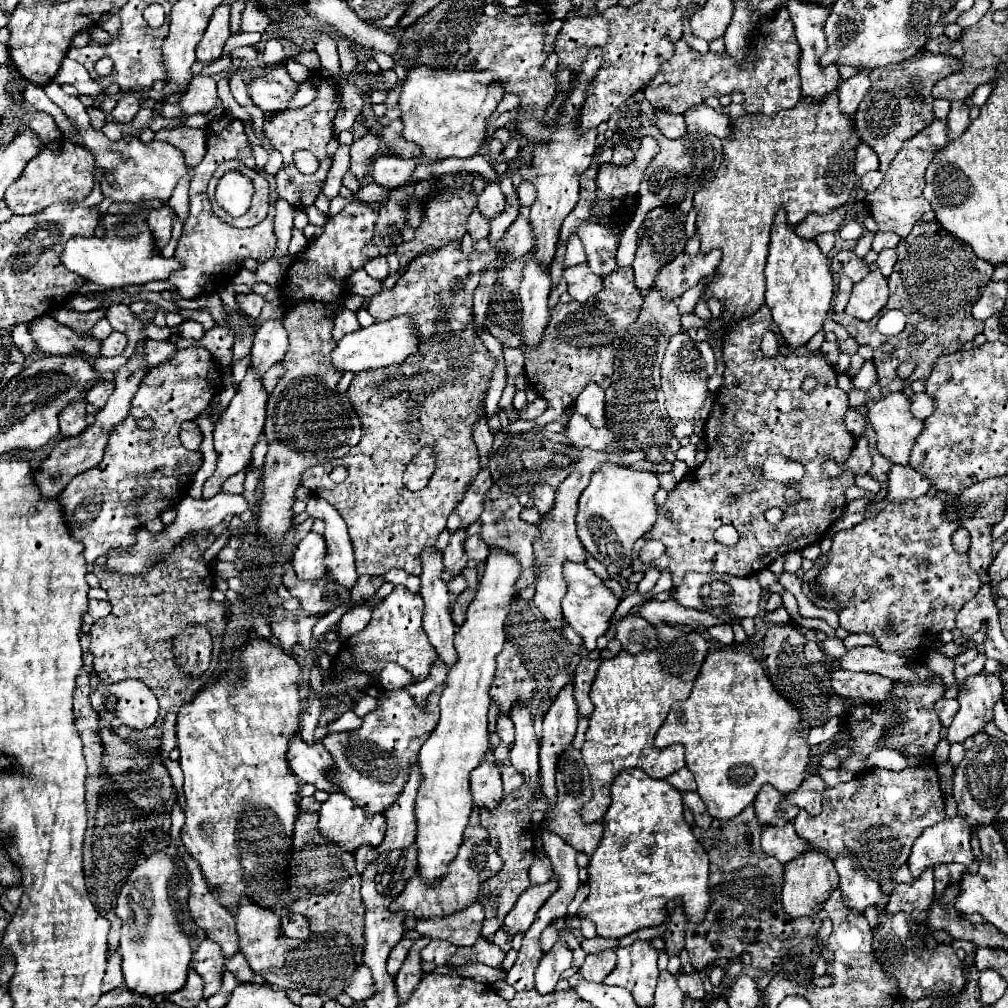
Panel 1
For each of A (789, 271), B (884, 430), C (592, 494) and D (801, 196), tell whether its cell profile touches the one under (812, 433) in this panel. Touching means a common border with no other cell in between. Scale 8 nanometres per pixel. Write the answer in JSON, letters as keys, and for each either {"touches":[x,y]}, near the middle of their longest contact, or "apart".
{"A":{"touches":[772,317]},"B":"apart","C":{"touches":[643,537]},"D":{"touches":[750,315]}}

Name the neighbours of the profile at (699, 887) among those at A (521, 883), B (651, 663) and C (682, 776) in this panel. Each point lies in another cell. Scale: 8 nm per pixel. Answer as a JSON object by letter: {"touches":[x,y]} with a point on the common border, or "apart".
{"A":"apart","B":{"touches":[618,775]},"C":{"touches":[672,784]}}

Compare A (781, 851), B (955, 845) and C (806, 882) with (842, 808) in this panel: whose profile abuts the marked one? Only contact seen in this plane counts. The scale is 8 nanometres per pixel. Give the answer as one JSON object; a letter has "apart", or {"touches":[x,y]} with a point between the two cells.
{"A":{"touches":[800,836]},"B":{"touches":[920,835]},"C":{"touches":[822,853]}}

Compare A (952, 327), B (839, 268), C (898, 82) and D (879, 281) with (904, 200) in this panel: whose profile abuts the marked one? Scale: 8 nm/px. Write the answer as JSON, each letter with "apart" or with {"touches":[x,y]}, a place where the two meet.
{"A":{"touches":[914,225]},"B":"apart","C":{"touches":[904,145]},"D":"apart"}

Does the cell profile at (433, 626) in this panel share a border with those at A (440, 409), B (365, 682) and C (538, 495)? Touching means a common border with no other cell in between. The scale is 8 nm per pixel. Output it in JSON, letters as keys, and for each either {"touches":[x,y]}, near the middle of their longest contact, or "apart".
{"A":{"touches":[421,558]},"B":{"touches":[423,626]},"C":"apart"}

